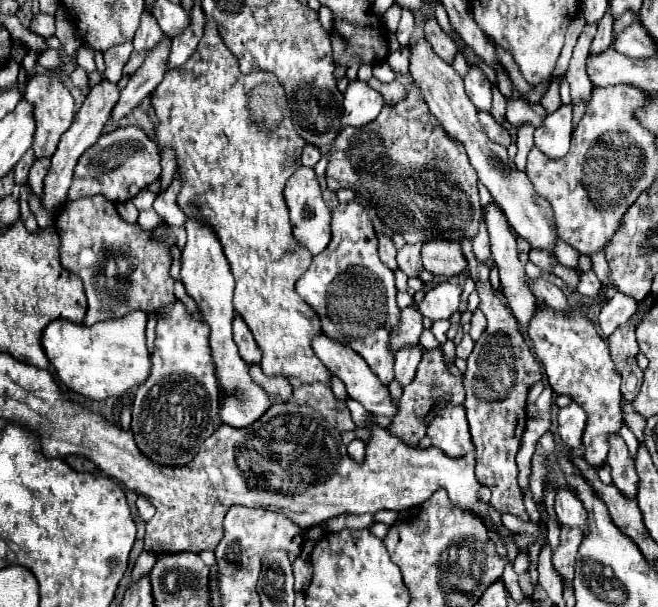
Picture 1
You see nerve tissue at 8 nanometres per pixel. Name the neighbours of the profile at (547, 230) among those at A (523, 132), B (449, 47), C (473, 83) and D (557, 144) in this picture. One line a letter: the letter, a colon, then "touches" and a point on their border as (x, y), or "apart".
A: touches (516, 166)
B: touches (436, 53)
C: touches (468, 95)
D: apart

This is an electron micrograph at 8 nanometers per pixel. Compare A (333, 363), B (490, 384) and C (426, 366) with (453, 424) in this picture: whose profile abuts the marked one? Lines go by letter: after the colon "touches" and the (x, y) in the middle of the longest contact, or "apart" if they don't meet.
A: apart
B: touches (468, 426)
C: touches (439, 412)

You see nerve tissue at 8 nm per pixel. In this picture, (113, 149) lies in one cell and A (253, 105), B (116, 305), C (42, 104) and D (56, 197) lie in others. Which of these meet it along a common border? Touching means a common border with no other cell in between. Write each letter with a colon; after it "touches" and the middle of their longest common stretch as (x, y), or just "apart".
A: touches (157, 144)
B: touches (93, 196)
C: apart
D: touches (78, 161)

